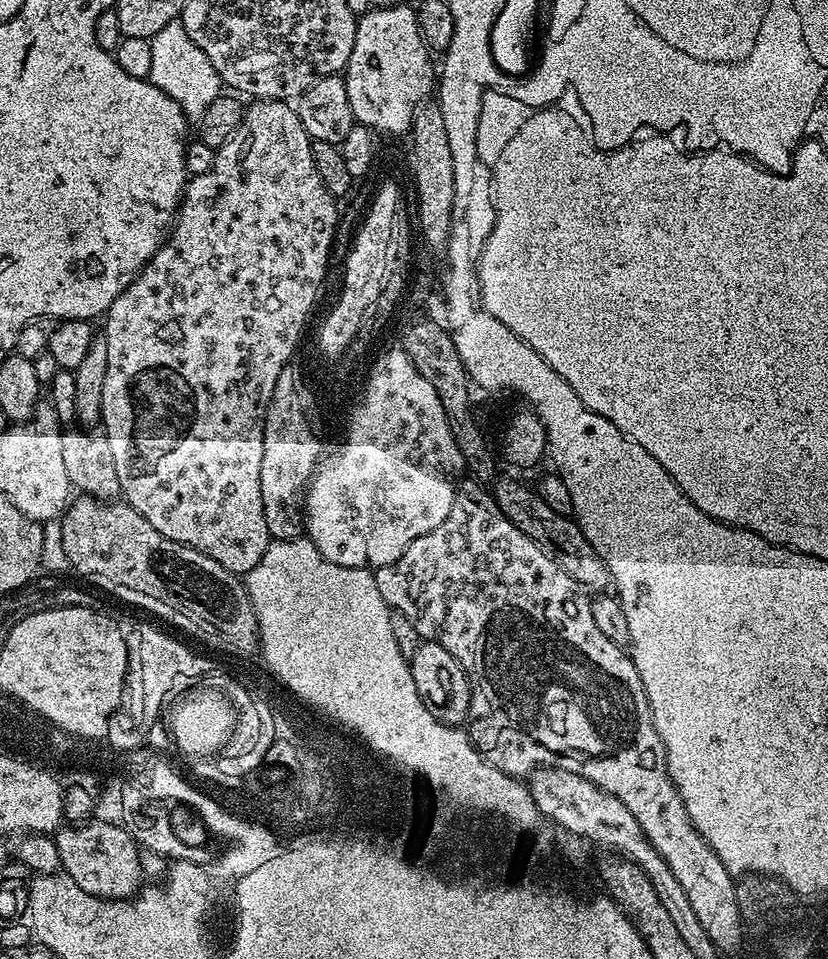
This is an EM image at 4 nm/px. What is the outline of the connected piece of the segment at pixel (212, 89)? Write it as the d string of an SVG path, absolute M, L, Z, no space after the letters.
M171 20L158 34L150 38L150 74L148 79L158 90L170 94L174 102L184 112L185 121L199 122L202 114L210 107L214 98L222 95L222 81L218 70L210 66L210 58L194 46L190 34L186 34L186 26L181 20Z

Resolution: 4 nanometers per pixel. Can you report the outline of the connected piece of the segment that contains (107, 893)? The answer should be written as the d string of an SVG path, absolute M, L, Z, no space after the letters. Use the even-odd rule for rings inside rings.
M96 818L91 822L61 827L54 836L66 875L74 878L86 894L101 896L104 900L127 900L135 897L142 887L139 847L131 833L116 824Z

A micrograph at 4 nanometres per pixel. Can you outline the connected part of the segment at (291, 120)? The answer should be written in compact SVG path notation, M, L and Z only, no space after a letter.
M253 99L245 107L244 120L238 126L238 130L234 130L232 137L221 148L216 149L214 166L210 166L210 170L206 170L206 174L192 176L185 183L184 195L180 198L180 206L175 221L164 243L146 262L143 270L130 282L130 286L126 286L126 290L122 290L122 294L118 294L118 298L114 298L114 302L108 308L102 320L102 323L104 323L102 339L106 342L106 386L102 386L100 419L102 431L110 442L110 454L114 454L114 470L118 470L118 482L123 499L131 508L138 510L138 514L142 514L142 518L146 518L146 522L150 522L150 526L154 526L154 530L158 530L158 534L162 534L174 542L182 542L186 546L214 558L214 562L218 562L226 570L237 574L246 574L250 570L254 570L254 566L258 566L258 562L262 562L262 554L266 554L270 543L270 537L266 530L266 518L262 514L262 481L258 475L262 470L262 430L266 418L266 406L270 406L270 394L274 394L274 386L278 386L278 374L282 374L285 366L295 357L292 355L295 354L296 347L300 344L300 335L303 334L304 327L308 324L308 315L311 314L312 307L315 306L316 299L320 296L320 287L323 286L324 275L328 272L328 255L332 252L332 239L336 236L336 204L338 204L338 200L337 197L332 196L324 189L322 178L318 178L318 170L314 166L314 158L312 157L312 141L313 139L309 136L306 126L302 126L300 116L291 103L283 100Z

